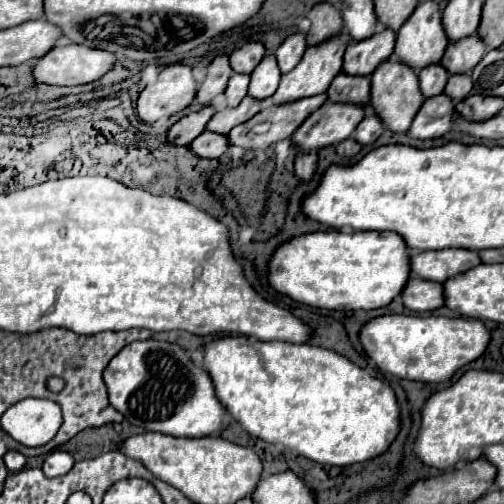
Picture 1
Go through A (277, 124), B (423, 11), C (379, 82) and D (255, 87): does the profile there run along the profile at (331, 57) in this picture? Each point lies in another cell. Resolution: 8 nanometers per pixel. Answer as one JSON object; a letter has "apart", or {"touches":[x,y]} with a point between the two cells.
{"A":{"touches":[300,99]},"B":"apart","C":"apart","D":{"touches":[277,86]}}

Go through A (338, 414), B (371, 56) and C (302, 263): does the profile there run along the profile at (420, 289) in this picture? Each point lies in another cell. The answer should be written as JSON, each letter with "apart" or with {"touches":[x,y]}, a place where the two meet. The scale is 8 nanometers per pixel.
{"A":"apart","B":"apart","C":{"touches":[406,285]}}

